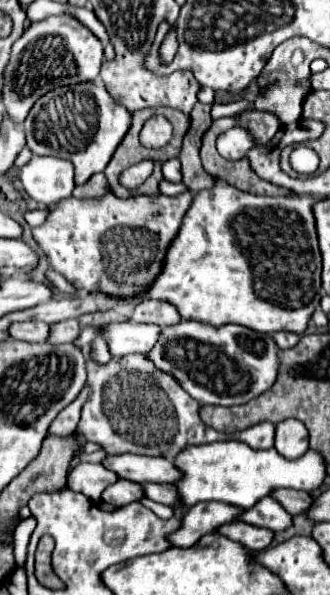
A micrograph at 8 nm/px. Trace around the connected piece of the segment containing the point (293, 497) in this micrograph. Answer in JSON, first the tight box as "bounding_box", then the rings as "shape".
{"bounding_box":[272,489,312,515],"shape":[[[276,489],[272,493],[272,497],[276,501],[280,501],[286,511],[290,511],[292,515],[298,515],[298,513],[306,513],[312,505],[312,495],[306,493],[306,491],[294,491],[294,489]]]}

